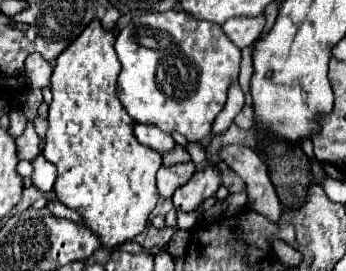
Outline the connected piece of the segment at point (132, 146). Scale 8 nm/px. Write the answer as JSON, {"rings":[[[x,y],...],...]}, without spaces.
{"rings":[[[92,21],[88,29],[84,29],[72,45],[60,53],[52,73],[52,103],[48,111],[48,133],[42,155],[56,165],[56,183],[54,193],[58,201],[80,213],[82,223],[100,239],[104,249],[114,249],[126,241],[138,237],[148,223],[148,215],[152,213],[158,191],[156,191],[156,171],[162,165],[162,155],[146,145],[138,143],[132,133],[132,117],[120,107],[116,97],[116,79],[120,73],[120,61],[114,51],[114,33],[104,31],[100,21]]]}

